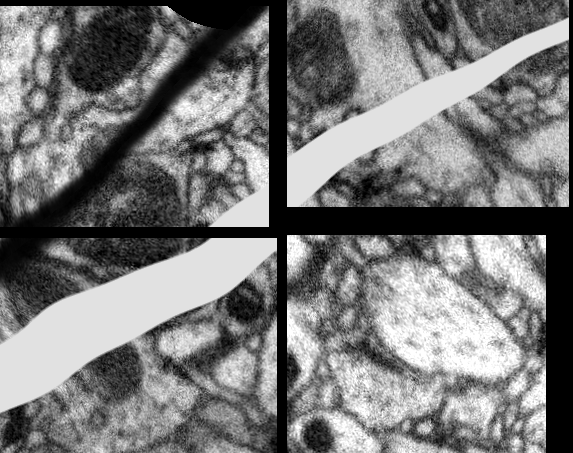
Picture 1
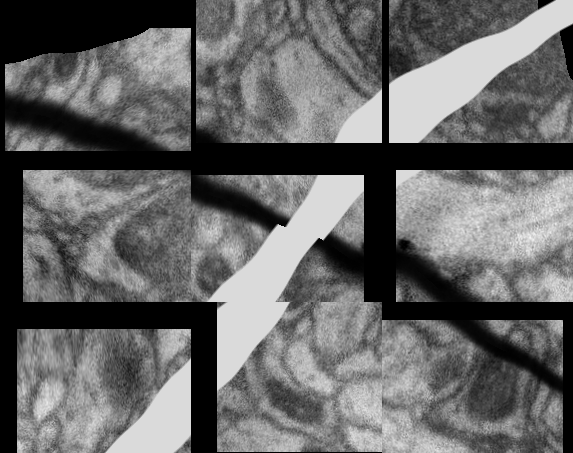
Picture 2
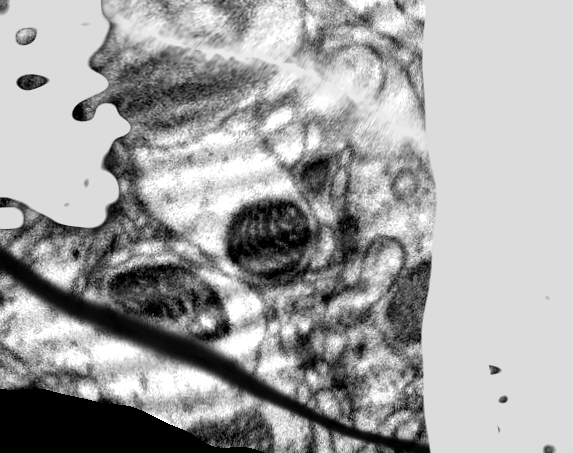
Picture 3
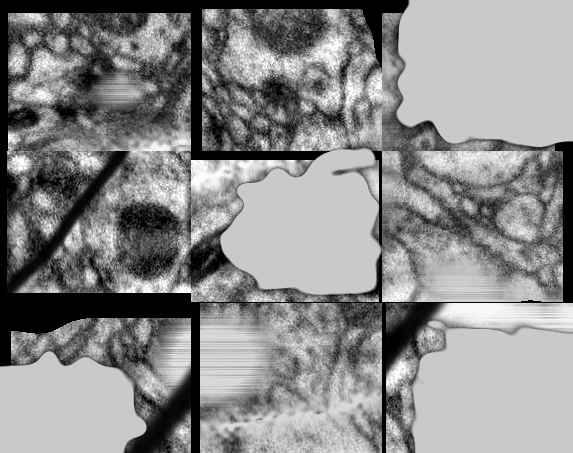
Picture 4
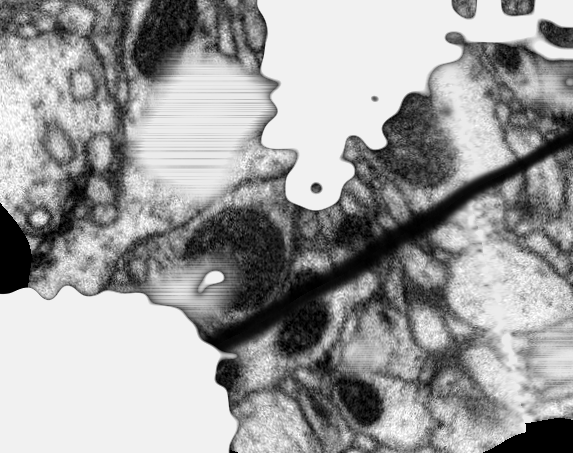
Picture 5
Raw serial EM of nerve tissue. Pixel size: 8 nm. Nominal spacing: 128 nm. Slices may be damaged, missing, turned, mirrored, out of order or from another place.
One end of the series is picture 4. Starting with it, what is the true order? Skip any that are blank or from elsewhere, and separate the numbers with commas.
4, 5, 1, 2, 3

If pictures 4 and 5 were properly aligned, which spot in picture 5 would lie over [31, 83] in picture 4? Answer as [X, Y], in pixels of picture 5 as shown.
[314, 230]

